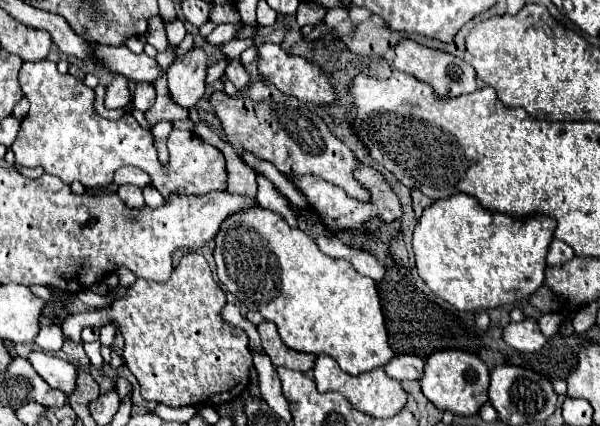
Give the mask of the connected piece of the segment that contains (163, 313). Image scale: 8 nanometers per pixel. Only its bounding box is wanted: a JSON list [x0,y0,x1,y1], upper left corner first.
[62,252,252,406]

